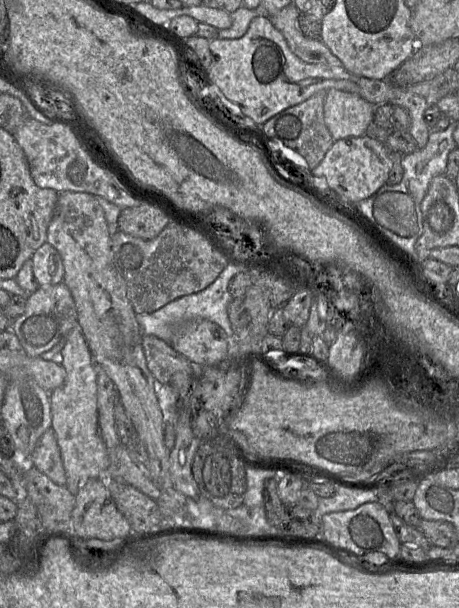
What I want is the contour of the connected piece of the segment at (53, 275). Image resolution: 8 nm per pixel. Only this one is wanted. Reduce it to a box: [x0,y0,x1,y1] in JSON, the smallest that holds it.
[32,243,64,286]

